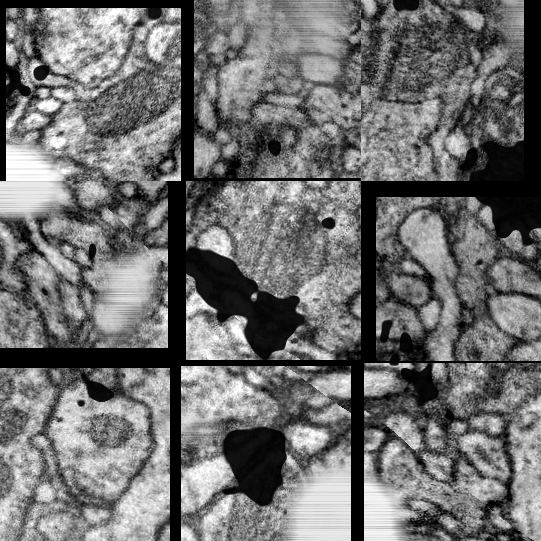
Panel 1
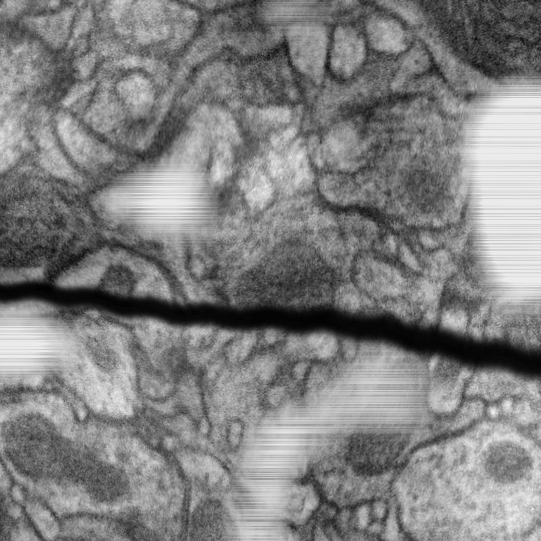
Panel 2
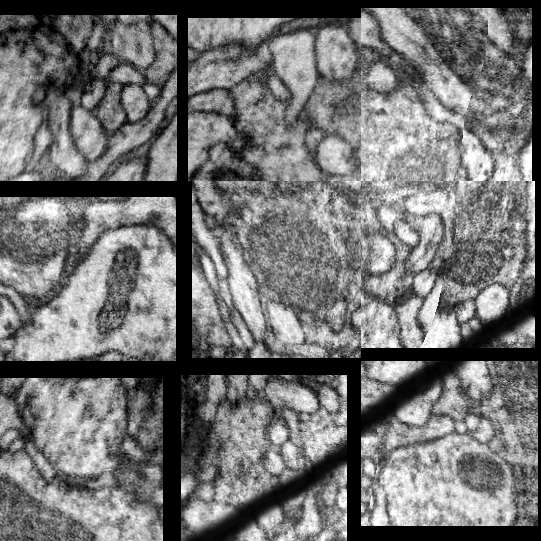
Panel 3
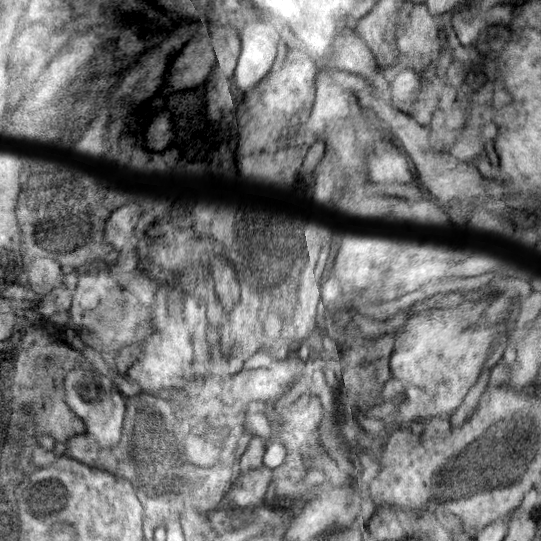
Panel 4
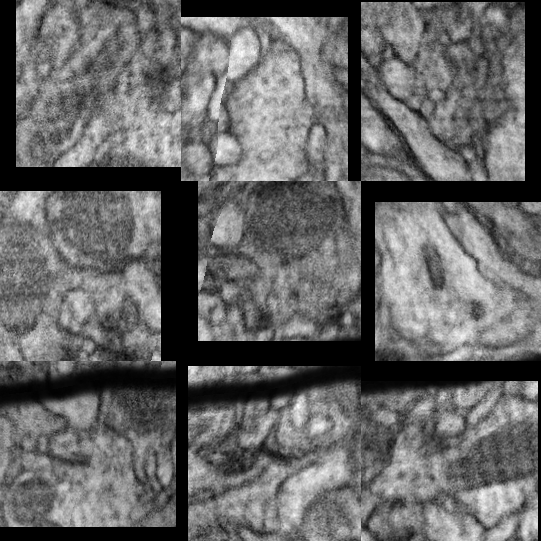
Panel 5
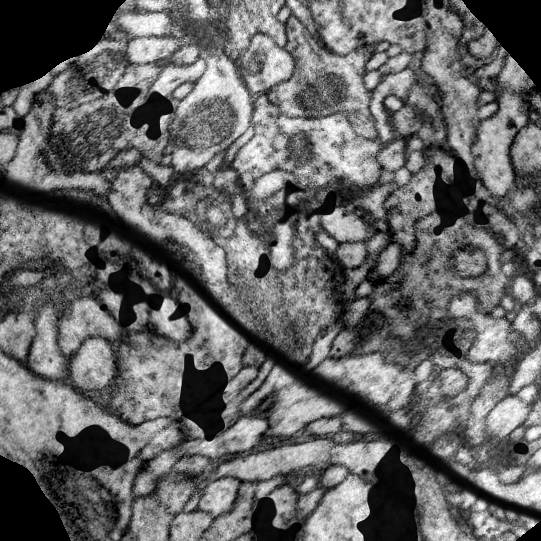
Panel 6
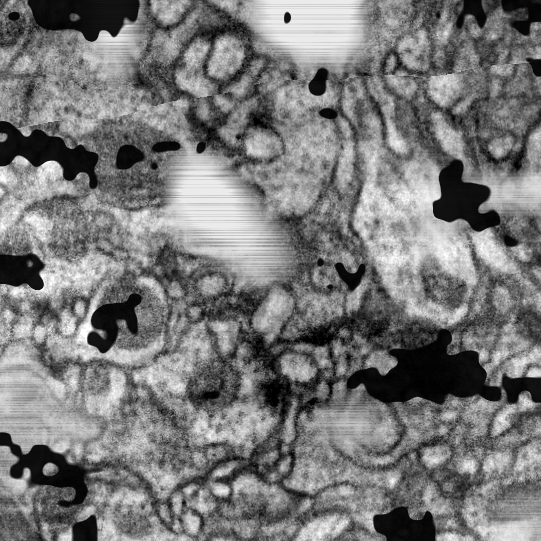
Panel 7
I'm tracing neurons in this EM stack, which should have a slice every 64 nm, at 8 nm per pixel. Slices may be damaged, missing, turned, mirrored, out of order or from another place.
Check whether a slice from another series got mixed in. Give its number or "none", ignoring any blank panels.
none

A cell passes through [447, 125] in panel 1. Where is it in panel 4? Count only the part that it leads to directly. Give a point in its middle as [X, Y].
[56, 196]

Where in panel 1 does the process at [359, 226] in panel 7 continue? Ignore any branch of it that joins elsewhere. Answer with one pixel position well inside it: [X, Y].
[209, 424]

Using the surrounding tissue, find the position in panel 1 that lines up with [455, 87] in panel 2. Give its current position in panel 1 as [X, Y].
[453, 145]

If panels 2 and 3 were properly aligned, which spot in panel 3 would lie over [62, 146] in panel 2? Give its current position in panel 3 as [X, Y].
[79, 142]

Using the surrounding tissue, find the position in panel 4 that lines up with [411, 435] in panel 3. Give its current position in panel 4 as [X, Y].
[108, 461]

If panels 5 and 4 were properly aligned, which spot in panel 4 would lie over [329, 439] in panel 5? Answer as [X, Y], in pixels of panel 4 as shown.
[328, 488]

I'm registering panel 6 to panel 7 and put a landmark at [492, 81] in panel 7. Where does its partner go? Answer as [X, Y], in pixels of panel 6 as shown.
[245, 536]

